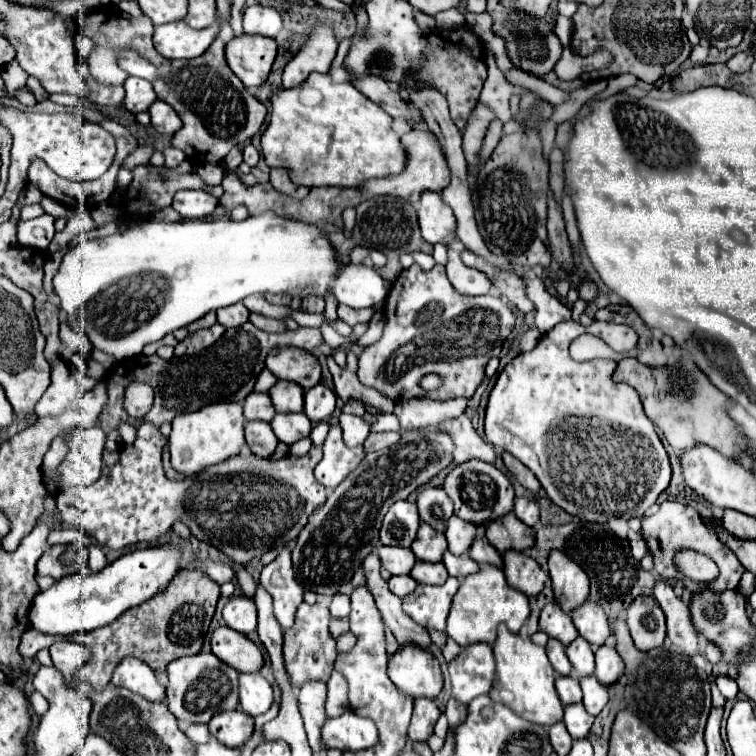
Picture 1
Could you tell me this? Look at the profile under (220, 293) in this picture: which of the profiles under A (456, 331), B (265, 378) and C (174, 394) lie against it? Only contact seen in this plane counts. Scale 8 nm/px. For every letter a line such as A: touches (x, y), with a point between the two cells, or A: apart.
A: touches (385, 298)
B: apart
C: touches (129, 357)

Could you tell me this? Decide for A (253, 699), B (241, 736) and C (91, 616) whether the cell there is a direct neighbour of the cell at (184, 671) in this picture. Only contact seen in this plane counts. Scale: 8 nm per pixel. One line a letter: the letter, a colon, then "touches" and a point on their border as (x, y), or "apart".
A: touches (238, 691)
B: touches (222, 710)
C: apart

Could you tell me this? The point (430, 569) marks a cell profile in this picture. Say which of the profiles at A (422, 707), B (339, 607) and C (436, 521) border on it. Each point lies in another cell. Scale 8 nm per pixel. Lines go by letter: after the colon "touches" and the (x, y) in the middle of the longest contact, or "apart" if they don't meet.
A: apart
B: apart
C: apart

